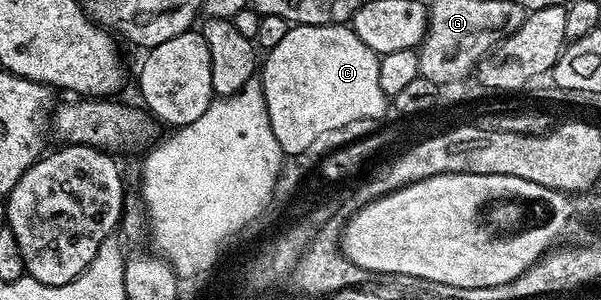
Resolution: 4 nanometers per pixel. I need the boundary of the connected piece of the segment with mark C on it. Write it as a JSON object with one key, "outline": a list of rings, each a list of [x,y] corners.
{"outline":[[[341,24],[339,26],[293,26],[289,25],[286,37],[280,41],[274,49],[267,51],[265,60],[262,62],[262,69],[259,71],[258,80],[264,89],[266,96],[266,108],[270,112],[270,128],[274,128],[274,136],[278,140],[278,144],[284,149],[285,155],[297,154],[302,152],[304,148],[314,144],[321,136],[331,135],[333,132],[343,131],[345,128],[355,126],[357,124],[371,123],[371,118],[380,118],[387,110],[390,110],[390,100],[382,92],[382,87],[378,85],[378,64],[380,63],[378,55],[370,48],[366,48],[366,44],[362,44],[362,40],[358,40],[358,36],[352,30],[351,25]]]}

